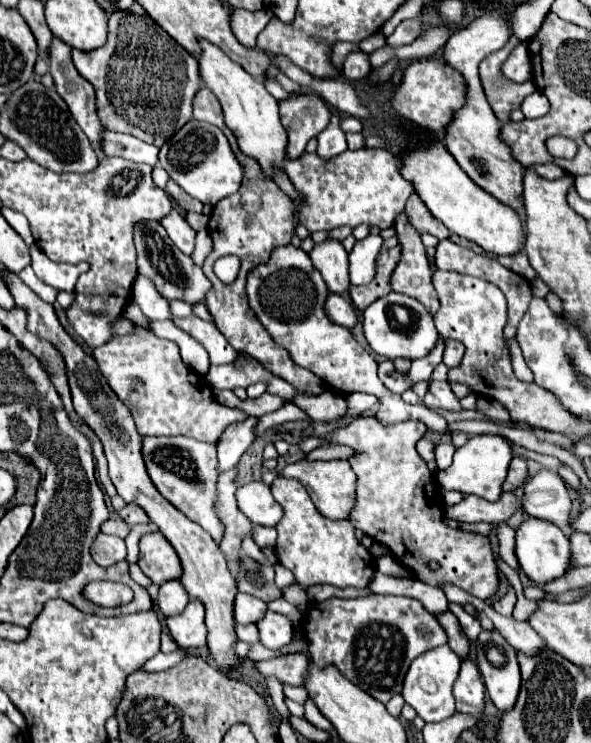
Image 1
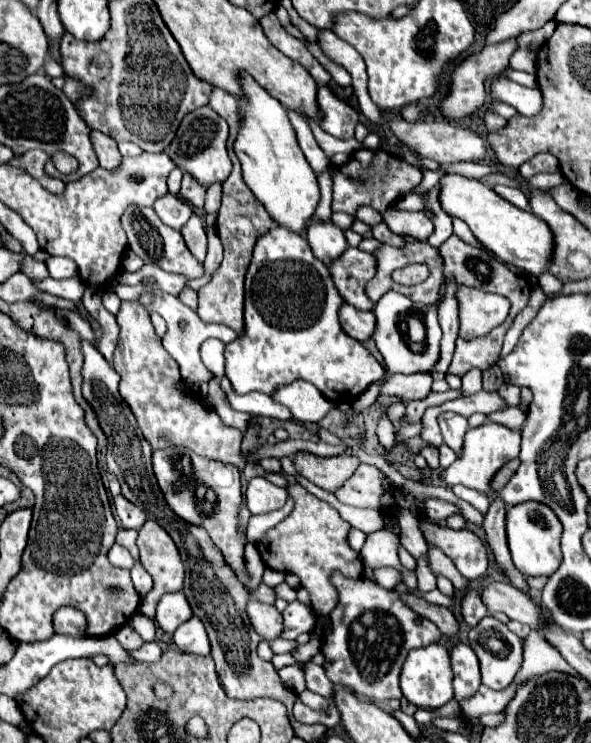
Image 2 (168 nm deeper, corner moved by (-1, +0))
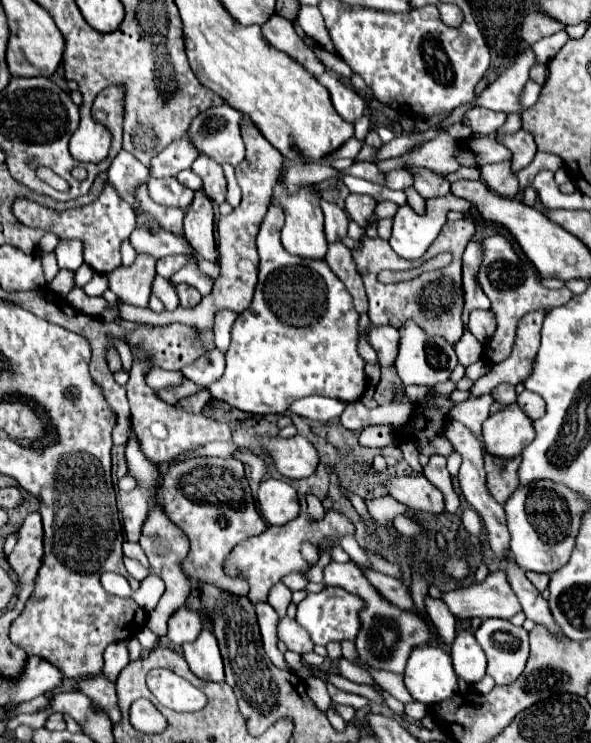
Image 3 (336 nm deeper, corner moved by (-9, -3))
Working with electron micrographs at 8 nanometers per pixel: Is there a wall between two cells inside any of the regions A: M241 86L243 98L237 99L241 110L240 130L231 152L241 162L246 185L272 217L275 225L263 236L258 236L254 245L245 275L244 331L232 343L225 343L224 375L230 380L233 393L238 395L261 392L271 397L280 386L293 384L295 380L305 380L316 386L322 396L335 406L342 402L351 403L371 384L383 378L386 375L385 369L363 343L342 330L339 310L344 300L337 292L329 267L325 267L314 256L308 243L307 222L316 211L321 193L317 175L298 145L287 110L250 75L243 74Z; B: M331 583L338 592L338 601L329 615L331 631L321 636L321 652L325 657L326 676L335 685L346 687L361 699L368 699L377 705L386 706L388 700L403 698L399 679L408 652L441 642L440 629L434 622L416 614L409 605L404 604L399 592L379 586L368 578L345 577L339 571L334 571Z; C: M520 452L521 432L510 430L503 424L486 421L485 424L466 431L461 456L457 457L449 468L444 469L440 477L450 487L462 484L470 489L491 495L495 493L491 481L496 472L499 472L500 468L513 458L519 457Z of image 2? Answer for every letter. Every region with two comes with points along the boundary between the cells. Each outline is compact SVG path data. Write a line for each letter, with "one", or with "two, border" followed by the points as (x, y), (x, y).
A: two, border (275, 225), (279, 224), (288, 227), (294, 232), (305, 236)
B: one
C: one

